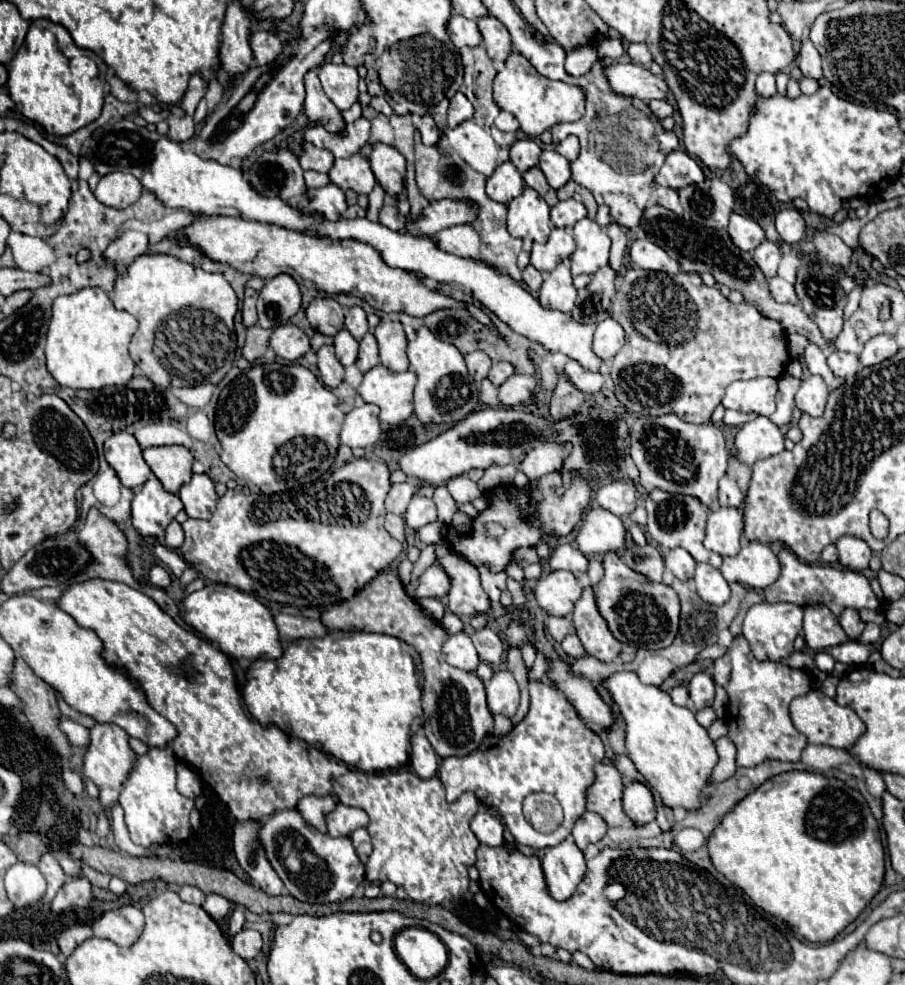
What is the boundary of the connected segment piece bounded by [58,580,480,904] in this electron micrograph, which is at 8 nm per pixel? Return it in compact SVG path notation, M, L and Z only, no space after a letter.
M88 580L82 584L68 586L58 606L68 612L82 628L90 628L102 638L104 658L108 662L126 666L130 670L130 676L136 678L140 688L146 692L150 706L176 728L178 734L168 744L174 750L176 758L198 770L206 784L210 784L210 780L214 778L214 792L238 820L262 820L278 810L296 808L298 800L304 796L326 796L334 792L342 804L362 808L370 818L368 832L374 850L366 862L368 880L390 880L396 886L402 886L414 902L422 904L442 904L444 900L458 898L468 890L468 868L474 866L476 848L480 844L470 830L470 820L480 808L476 796L460 796L454 804L450 804L446 802L440 778L422 780L408 770L350 770L348 766L312 748L304 740L288 736L276 724L264 728L244 704L242 688L246 684L246 674L238 666L238 662L226 656L220 648L216 648L216 644L202 640L190 630L180 628L150 596L140 590L134 590L120 582Z

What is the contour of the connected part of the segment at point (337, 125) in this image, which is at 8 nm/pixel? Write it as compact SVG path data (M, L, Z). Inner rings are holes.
M308 72L306 74L306 102L304 102L304 112L310 122L326 128L332 134L342 134L344 132L344 118L342 112L330 102L330 98L324 94L318 74Z

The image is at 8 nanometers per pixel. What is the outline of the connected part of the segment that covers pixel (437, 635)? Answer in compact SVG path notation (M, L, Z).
M380 572L352 600L344 600L334 608L326 610L320 620L328 628L396 636L416 648L416 652L422 658L426 676L422 694L422 706L426 716L424 732L440 758L468 756L468 752L474 752L480 746L480 740L484 740L484 736L492 734L494 720L486 704L486 690L482 680L478 678L476 672L458 670L444 660L442 644L448 640L446 630L440 626L440 622L422 612L416 600L412 600L406 594L396 574Z

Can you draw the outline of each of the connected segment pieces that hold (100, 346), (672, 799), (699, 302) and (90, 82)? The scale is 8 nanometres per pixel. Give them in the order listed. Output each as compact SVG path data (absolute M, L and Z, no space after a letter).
M82 288L70 296L58 296L46 340L48 372L60 386L68 388L98 390L104 386L122 386L134 372L128 344L136 328L138 320L128 312L116 310L102 288Z
M614 672L604 678L600 686L608 690L624 718L626 752L636 770L662 796L666 806L696 810L702 804L700 794L708 788L708 778L718 762L718 754L708 732L696 722L694 712L686 706L676 706L662 688L642 684L634 672Z
M642 268L628 270L618 280L618 290L612 300L612 318L620 322L626 332L626 344L610 364L614 392L626 410L640 416L676 414L692 424L708 424L728 384L758 376L778 378L790 362L786 334L782 336L782 326L776 320L762 316L746 302L732 304L718 288L708 288L698 274L680 272L668 276Z
M32 20L26 40L8 64L8 94L16 108L38 122L48 136L66 136L100 116L106 88L106 64L92 50L82 50L62 24Z

